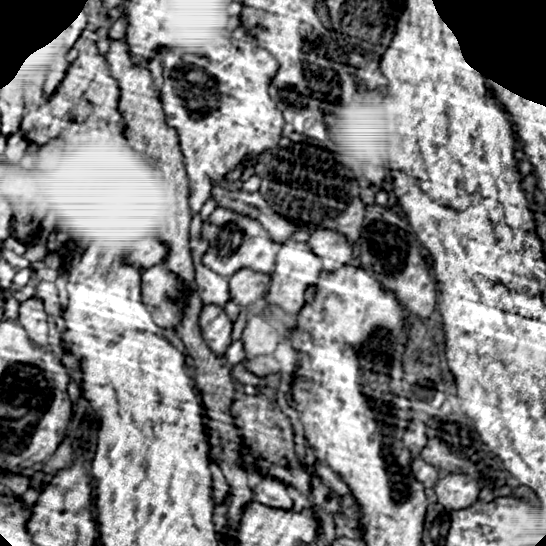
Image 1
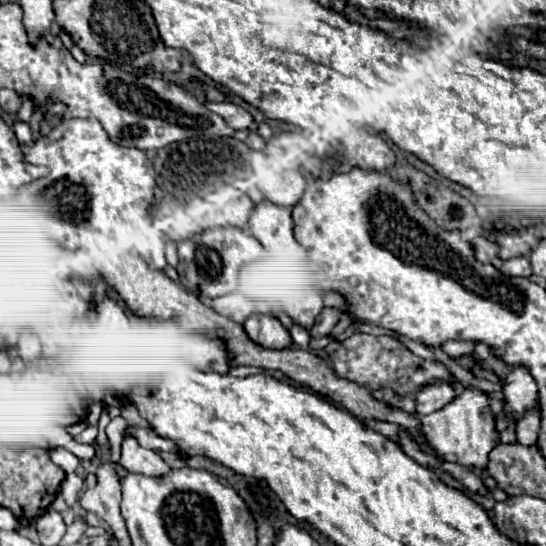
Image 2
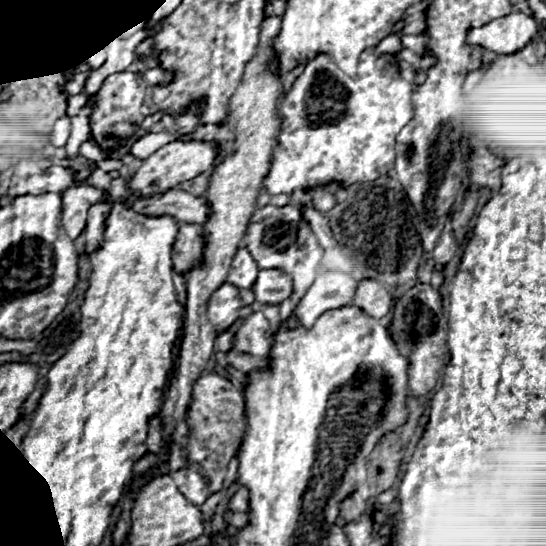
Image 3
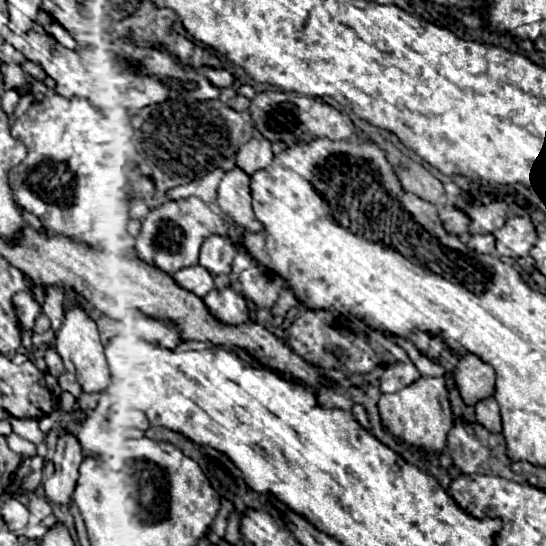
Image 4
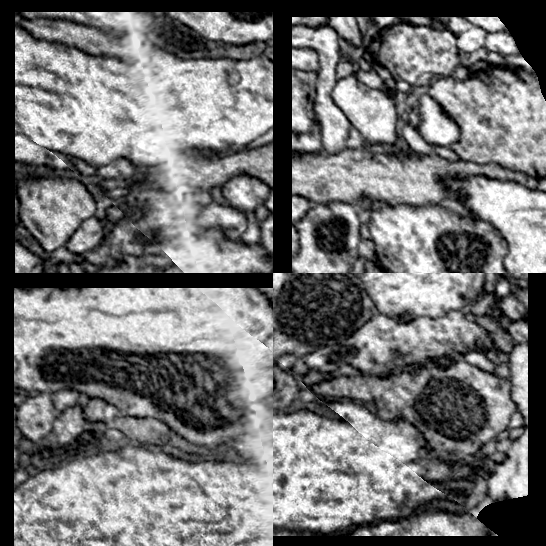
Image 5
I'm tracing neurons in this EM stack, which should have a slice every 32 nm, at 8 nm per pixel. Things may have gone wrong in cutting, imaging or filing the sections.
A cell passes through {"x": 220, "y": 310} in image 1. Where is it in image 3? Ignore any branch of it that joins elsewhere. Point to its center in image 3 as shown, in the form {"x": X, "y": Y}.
{"x": 225, "y": 306}

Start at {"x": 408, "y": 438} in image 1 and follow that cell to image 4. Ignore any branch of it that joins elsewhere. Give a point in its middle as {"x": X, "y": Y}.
{"x": 457, "y": 223}

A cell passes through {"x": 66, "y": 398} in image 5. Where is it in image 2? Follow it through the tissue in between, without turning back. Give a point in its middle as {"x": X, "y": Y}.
{"x": 520, "y": 267}

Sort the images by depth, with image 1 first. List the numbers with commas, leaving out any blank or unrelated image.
1, 2, 3, 4, 5

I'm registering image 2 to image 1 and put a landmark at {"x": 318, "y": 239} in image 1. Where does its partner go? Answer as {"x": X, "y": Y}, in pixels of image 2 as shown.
{"x": 267, "y": 192}

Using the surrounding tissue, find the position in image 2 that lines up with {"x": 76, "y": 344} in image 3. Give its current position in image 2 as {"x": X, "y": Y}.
{"x": 273, "y": 484}

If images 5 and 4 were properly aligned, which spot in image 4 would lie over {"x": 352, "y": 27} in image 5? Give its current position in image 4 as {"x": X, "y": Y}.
{"x": 62, "y": 435}

